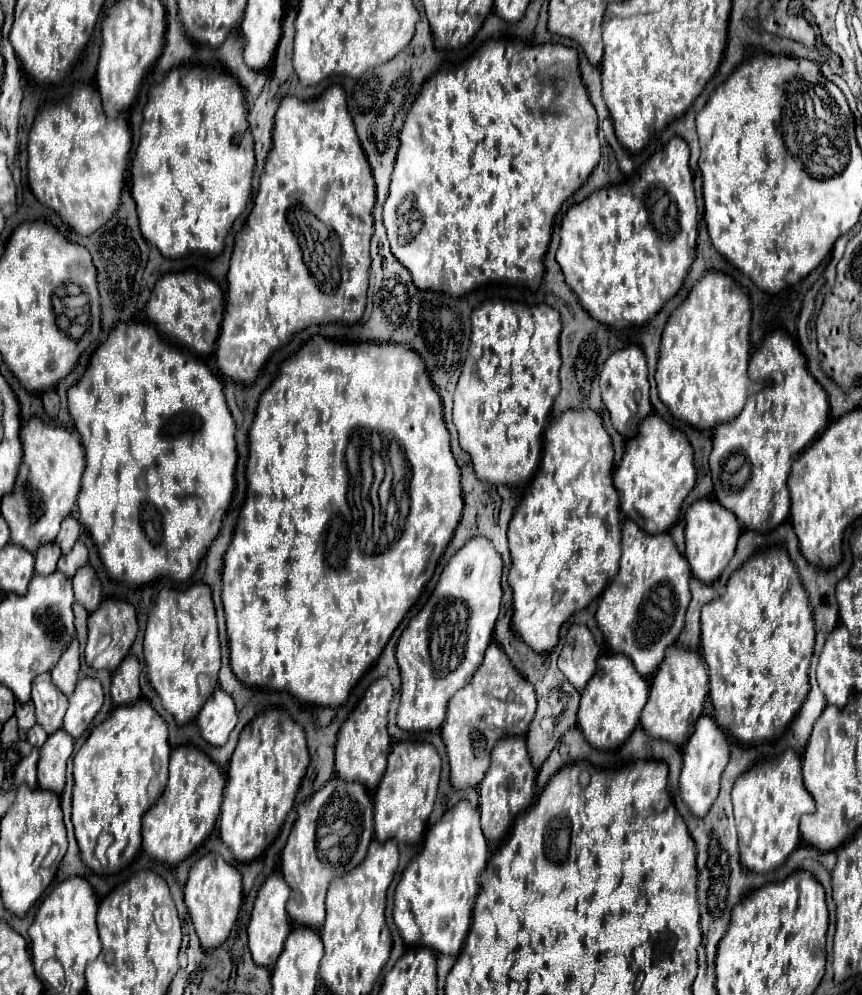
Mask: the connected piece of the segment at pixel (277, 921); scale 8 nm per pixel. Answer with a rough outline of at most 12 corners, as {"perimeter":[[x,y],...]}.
{"perimeter":[[279,871],[259,889],[247,927],[253,961],[271,969],[291,933]]}

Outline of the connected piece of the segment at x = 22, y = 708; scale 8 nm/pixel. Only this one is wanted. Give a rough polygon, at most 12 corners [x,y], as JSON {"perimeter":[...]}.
{"perimeter":[[17,701],[15,717],[19,719],[19,733],[35,725],[35,705]]}

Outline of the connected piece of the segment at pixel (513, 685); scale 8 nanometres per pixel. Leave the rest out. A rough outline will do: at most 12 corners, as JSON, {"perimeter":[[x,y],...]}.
{"perimeter":[[491,643],[447,705],[451,785],[477,787],[505,733],[525,735],[533,685]]}

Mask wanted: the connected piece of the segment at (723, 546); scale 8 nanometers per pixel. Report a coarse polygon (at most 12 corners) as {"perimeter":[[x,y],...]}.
{"perimeter":[[713,499],[687,509],[685,557],[693,575],[717,581],[741,525]]}

